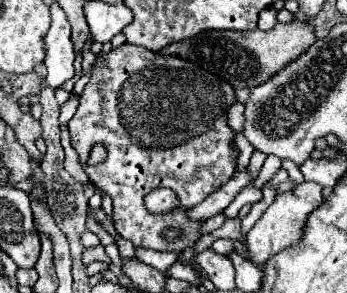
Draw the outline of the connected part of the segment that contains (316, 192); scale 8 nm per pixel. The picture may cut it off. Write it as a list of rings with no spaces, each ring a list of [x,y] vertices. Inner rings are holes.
[[[300,183],[292,191],[276,195],[274,203],[262,213],[262,217],[256,221],[256,225],[246,235],[246,247],[250,251],[250,261],[262,267],[268,259],[272,259],[282,249],[296,247],[304,235],[304,225],[308,221],[308,215],[314,209],[318,209],[322,203],[324,203],[322,187],[316,183]]]

